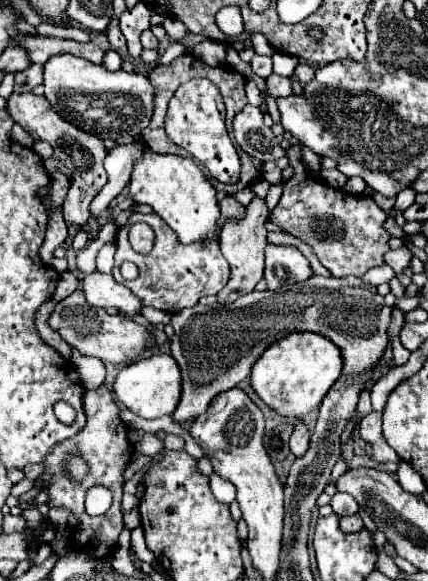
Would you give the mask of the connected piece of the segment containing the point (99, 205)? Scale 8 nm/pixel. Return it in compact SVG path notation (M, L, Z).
M138 143L114 147L114 149L106 155L106 159L104 159L104 169L108 171L108 183L106 183L106 187L92 199L92 205L90 205L90 213L92 213L92 217L94 217L96 221L104 215L104 211L106 211L108 205L110 205L110 201L128 185L130 173L132 173L132 165L138 161L138 157L142 157Z

